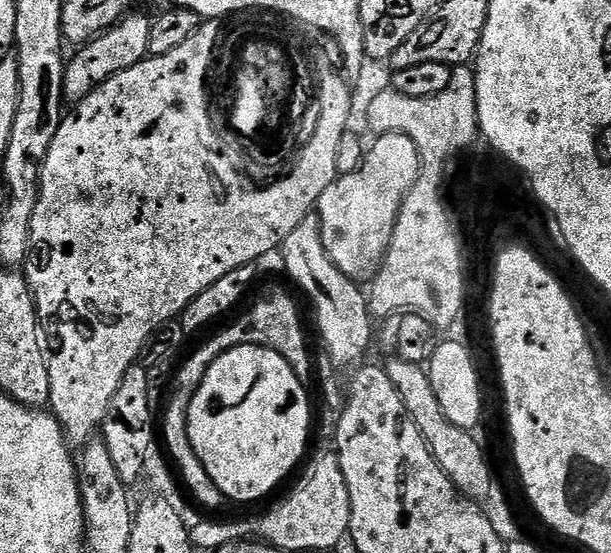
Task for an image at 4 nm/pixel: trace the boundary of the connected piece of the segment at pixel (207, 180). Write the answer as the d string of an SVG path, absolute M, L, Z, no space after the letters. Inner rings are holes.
M207 19L198 27L196 34L192 34L192 38L186 39L182 45L176 46L176 50L159 56L147 55L146 59L141 60L136 66L105 80L99 88L92 90L92 94L88 94L88 98L75 103L71 107L74 109L71 112L69 109L63 115L60 130L56 130L56 138L52 138L48 158L42 164L42 185L38 191L36 210L32 214L30 252L26 255L24 275L30 284L30 291L34 293L34 307L38 309L41 331L47 337L50 335L58 347L48 356L48 408L62 423L65 439L71 445L85 445L101 429L102 421L108 414L108 406L116 390L120 390L120 382L124 382L124 374L128 374L128 370L139 363L154 333L159 332L164 325L177 321L186 307L200 294L204 294L204 290L208 290L212 282L224 278L224 274L232 274L232 270L240 266L258 262L261 256L268 255L273 248L274 251L281 249L288 234L292 234L292 230L296 230L296 226L300 226L304 218L312 215L324 190L328 190L328 186L332 186L332 182L340 175L338 160L340 164L344 156L344 141L348 136L348 114L352 110L352 88L341 75L326 76L326 88L322 88L322 128L318 128L318 140L310 144L310 152L306 152L302 168L294 172L294 180L286 180L286 184L278 184L278 188L270 188L270 192L250 192L250 188L242 184L242 176L234 172L234 164L230 164L226 156L218 156L218 140L210 136L210 124L206 124L206 119L211 116L210 104L202 104L202 96L206 93L206 75L210 72L210 65L214 63L214 51L218 49L218 24L217 19Z

